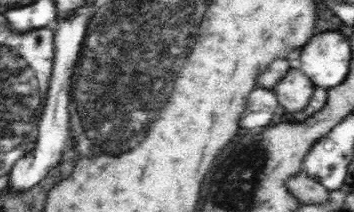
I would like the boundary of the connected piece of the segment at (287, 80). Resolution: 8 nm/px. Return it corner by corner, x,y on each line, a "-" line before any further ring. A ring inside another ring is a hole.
297,65
285,73
273,87
280,110
285,109
287,112
305,109
314,95
314,89
314,83

